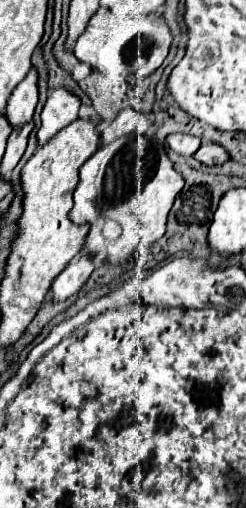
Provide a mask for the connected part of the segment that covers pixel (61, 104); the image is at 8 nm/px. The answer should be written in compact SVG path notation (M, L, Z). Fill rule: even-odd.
M56 89L48 95L48 101L42 109L42 125L36 133L38 147L48 143L58 131L68 127L72 121L78 119L78 109L80 109L80 99L66 89Z

